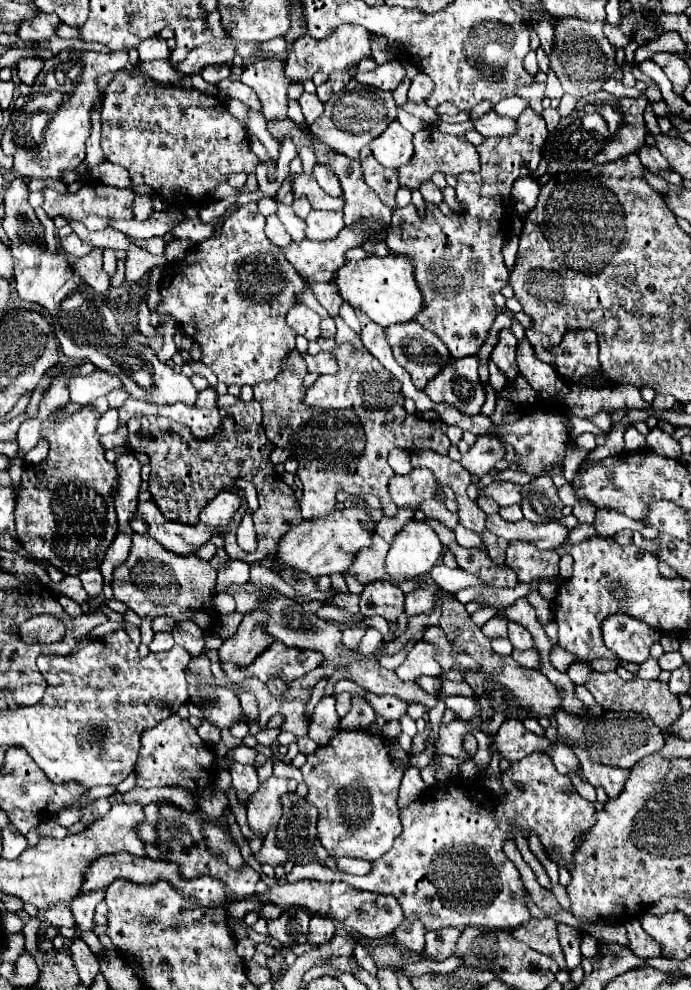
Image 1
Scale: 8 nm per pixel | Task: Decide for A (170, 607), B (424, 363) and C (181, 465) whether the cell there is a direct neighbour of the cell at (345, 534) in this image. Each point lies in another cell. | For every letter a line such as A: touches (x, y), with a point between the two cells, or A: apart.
A: apart
B: apart
C: touches (281, 538)

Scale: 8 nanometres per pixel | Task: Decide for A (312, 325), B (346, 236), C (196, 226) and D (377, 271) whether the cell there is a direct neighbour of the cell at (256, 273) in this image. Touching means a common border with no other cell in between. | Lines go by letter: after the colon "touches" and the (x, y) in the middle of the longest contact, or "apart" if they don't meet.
A: touches (287, 322)
B: touches (292, 267)
C: touches (203, 241)
D: apart

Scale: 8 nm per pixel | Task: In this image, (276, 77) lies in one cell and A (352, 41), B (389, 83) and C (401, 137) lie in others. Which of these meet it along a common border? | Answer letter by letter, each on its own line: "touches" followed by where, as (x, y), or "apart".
A: touches (284, 73)
B: apart
C: apart

